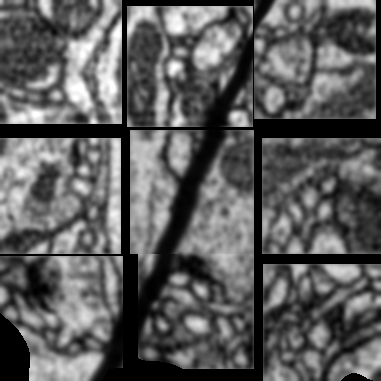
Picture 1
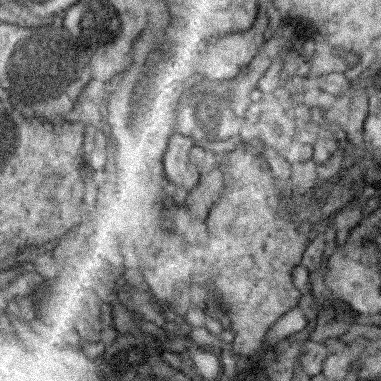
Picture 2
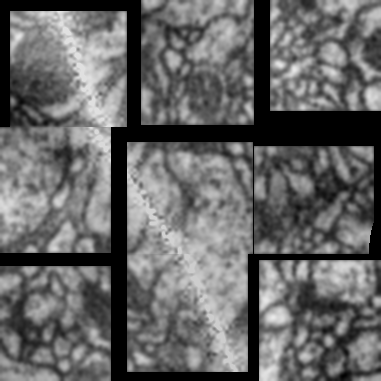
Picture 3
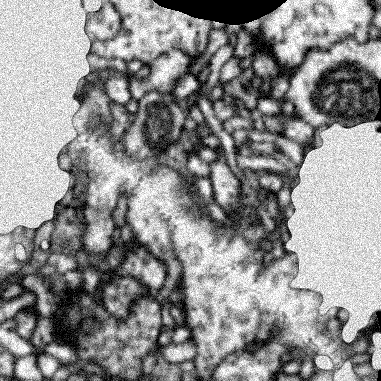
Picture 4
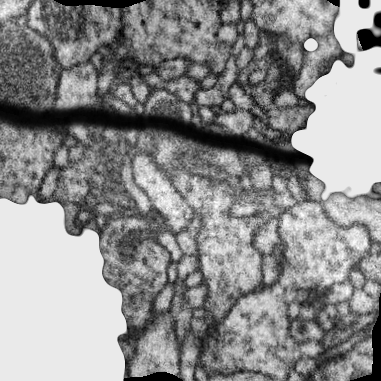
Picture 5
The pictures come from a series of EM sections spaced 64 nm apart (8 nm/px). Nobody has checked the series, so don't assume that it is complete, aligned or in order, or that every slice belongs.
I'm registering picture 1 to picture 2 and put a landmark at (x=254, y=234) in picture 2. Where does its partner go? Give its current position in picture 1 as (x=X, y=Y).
(x=213, y=203)

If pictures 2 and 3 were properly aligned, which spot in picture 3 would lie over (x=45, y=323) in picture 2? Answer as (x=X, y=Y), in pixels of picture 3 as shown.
(x=21, y=322)

